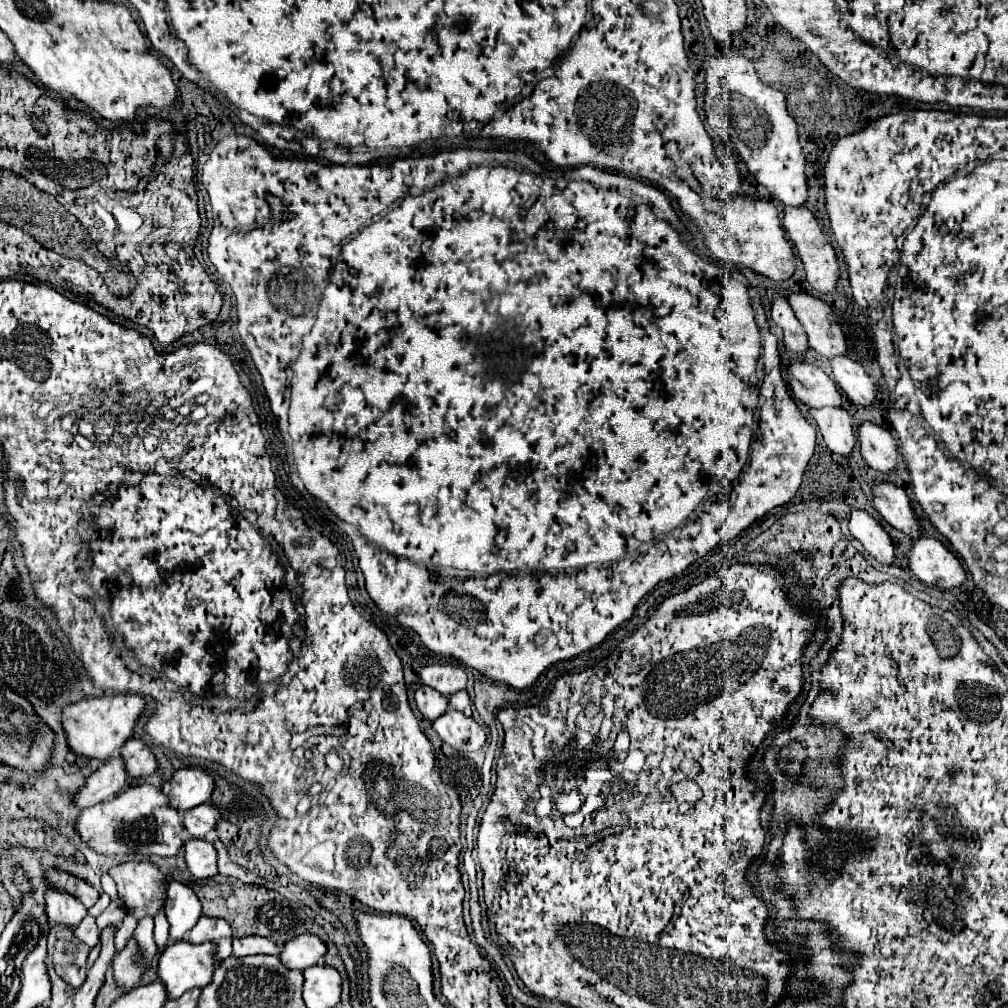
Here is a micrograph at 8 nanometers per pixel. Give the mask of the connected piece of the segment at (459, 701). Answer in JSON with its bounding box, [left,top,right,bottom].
[449,691,471,717]

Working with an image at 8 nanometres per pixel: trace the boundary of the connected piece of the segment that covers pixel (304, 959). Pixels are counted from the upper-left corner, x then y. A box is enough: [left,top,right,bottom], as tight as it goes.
[279,933,327,969]

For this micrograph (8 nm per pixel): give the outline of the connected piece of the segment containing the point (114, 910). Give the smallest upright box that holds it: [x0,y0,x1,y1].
[97,899,125,931]

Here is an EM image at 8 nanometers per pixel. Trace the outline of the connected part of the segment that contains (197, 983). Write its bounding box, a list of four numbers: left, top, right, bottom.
[157,941,215,999]

